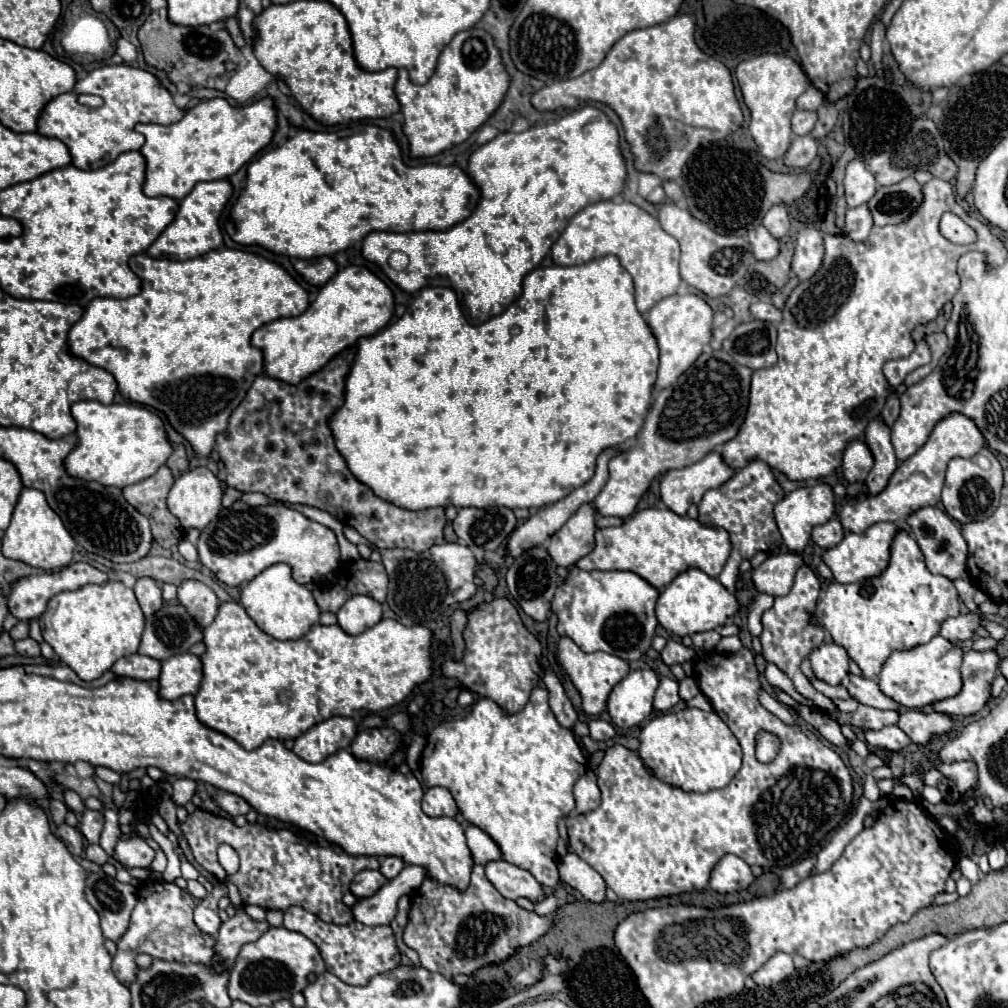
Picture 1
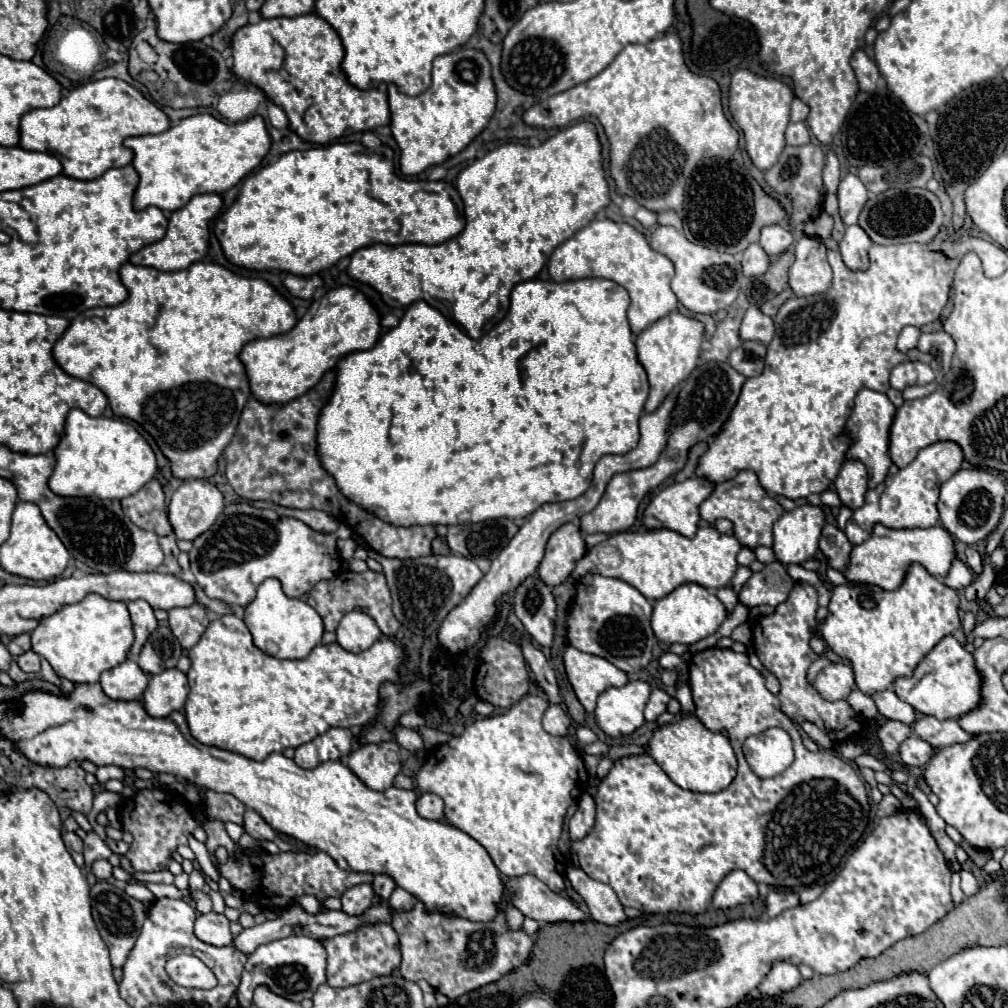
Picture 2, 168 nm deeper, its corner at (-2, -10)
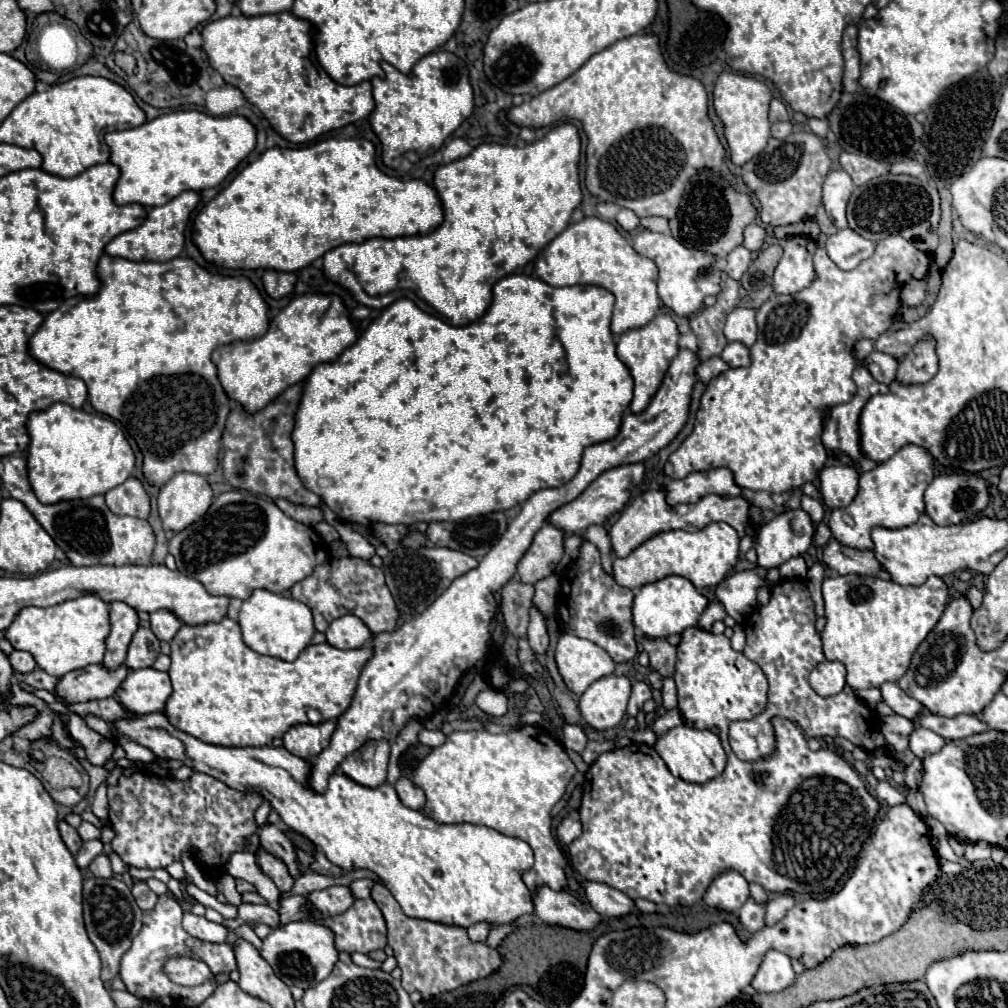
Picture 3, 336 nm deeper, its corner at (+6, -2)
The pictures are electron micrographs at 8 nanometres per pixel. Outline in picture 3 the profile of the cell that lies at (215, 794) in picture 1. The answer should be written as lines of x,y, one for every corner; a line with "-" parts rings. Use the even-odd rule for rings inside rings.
264,824
264,828
258,828
258,836
260,836
260,840
262,840
260,846
262,846
266,852
270,852
272,856
280,858
280,860
286,864
290,876
296,880
302,872
300,872
300,864
298,864
298,858
296,858
296,848
294,848
294,844
286,838
286,834
284,834
282,830
278,830
276,826

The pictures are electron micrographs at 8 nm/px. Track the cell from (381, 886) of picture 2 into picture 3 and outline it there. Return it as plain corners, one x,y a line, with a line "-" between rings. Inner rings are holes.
360,878
360,880
354,880
354,882
350,884
350,890
352,890
352,896
354,896
354,898
368,898
372,886
374,886
374,880
370,880
370,878

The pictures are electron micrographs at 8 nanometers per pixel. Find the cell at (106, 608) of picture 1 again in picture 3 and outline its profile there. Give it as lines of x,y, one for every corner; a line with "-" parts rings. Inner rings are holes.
84,594
76,600
66,600
48,608
22,608
6,628
4,636
14,646
14,650
30,652
44,672
60,678
66,672
84,668
88,664
100,664
104,658
104,640
108,630
108,604
102,602
96,594

